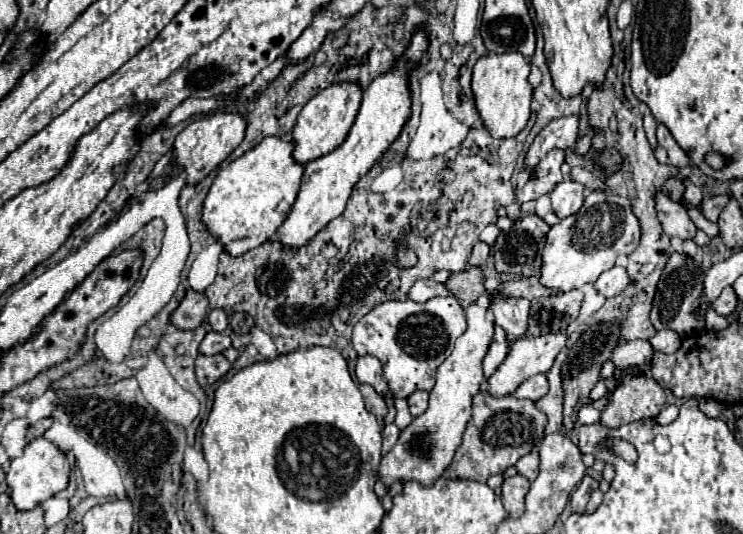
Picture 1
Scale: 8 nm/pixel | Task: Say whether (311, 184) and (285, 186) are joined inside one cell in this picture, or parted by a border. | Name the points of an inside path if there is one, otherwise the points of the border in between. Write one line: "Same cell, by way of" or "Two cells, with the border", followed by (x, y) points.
Two cells, with the border (270, 241), (275, 235), (277, 228), (283, 224), (287, 214), (293, 208), (294, 201), (297, 199), (301, 187), (304, 165)

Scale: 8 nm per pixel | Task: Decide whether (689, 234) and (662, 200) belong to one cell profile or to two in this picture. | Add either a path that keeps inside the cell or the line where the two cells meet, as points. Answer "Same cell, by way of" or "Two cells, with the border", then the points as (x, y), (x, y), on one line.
Same cell, by way of (687, 235)

